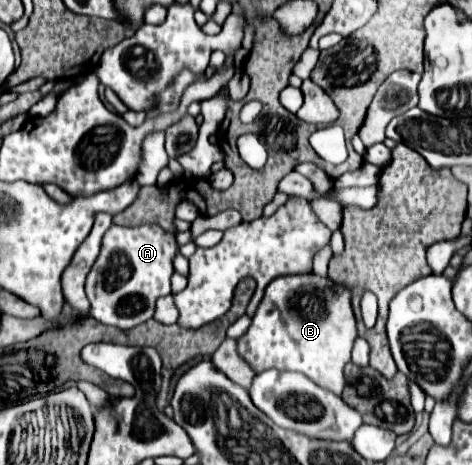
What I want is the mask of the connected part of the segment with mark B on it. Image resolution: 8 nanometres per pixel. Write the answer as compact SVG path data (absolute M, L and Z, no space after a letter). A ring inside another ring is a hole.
M317 274L279 276L267 288L253 316L251 328L237 340L239 354L259 374L263 370L291 370L311 378L321 388L341 396L345 388L343 368L351 362L357 322L351 308L351 290Z

